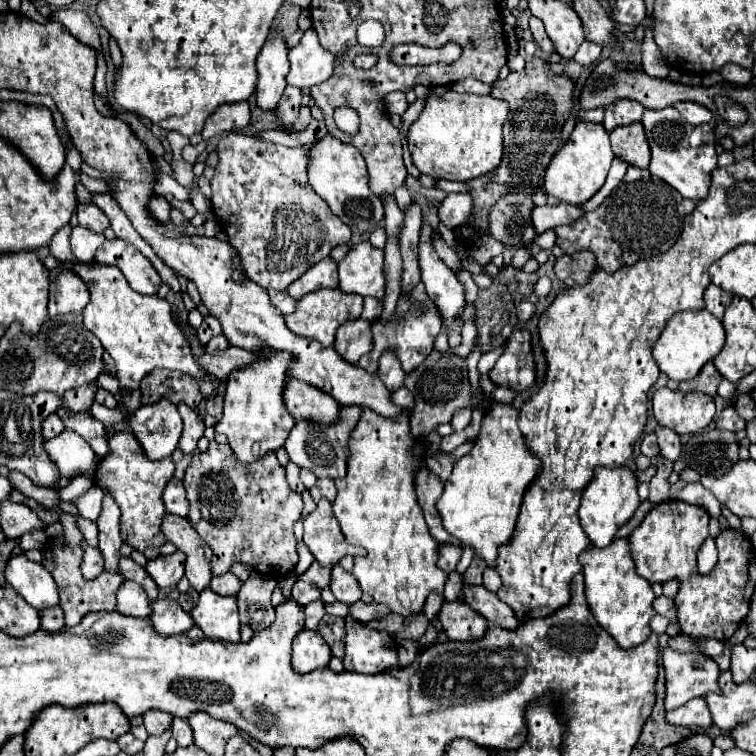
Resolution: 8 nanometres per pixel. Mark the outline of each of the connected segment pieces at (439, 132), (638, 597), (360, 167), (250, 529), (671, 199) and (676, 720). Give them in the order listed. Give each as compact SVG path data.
M452 89L444 95L430 95L408 133L414 165L424 175L448 181L468 181L494 171L502 161L502 129L508 115L510 105L492 95L468 95Z
M614 539L604 549L586 549L580 555L580 563L586 581L586 601L598 625L606 629L620 647L634 647L644 643L652 635L650 619L656 615L652 609L654 593L650 583L636 573L628 539Z
M330 133L310 147L308 183L328 203L330 211L336 217L340 217L348 227L368 231L384 219L382 201L368 189L368 173L364 157L358 153L358 149L354 149L354 145L346 145Z
M210 441L206 453L192 455L192 461L184 473L184 489L186 499L190 503L188 521L214 553L210 561L210 569L214 575L226 573L230 565L236 561L246 563L258 573L268 573L272 577L284 577L294 569L294 565L298 563L298 555L292 525L302 515L302 497L288 487L284 467L278 463L276 453L266 453L264 457L260 457L250 465L242 465L234 457L230 445Z
M628 167L624 179L596 211L584 213L578 221L554 229L558 237L556 243L564 253L592 249L602 269L616 271L622 265L634 265L638 259L668 251L682 233L684 215L690 213L694 205L692 199L684 199L678 191L670 189L670 185L650 175L648 169Z
M704 697L690 699L686 705L666 711L666 721L672 725L682 725L682 727L710 727L712 717L708 711L708 705Z

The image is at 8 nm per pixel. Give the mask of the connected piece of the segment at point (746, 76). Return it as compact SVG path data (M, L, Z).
M729 63L719 71L724 81L736 83L736 85L746 85L753 79L752 71L745 69L737 64Z

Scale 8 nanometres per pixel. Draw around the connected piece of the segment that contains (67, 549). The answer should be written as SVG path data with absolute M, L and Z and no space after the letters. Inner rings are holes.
M48 545L44 549L44 561L42 561L42 565L52 573L54 581L58 585L60 607L64 609L64 619L66 619L66 625L70 625L70 627L78 625L80 619L90 611L114 611L116 591L122 583L122 575L112 575L112 573L104 573L104 575L96 577L94 581L86 581L80 573L82 553L84 553L84 549L80 545L64 545L64 547Z

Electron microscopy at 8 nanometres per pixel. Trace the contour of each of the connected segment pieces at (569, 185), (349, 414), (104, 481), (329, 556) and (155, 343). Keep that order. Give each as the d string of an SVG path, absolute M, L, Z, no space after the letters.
M580 121L580 123L576 123L568 143L552 157L552 161L546 169L544 189L546 189L546 193L554 195L558 201L582 205L582 201L588 201L604 185L612 159L614 159L614 153L610 149L610 141L608 141L608 133L606 133L604 125Z
M342 407L340 409L342 417L334 425L334 429L326 429L320 425L310 425L310 421L296 421L294 429L290 431L290 437L286 441L286 451L290 455L290 461L296 463L298 467L310 469L316 477L330 477L330 479L340 479L344 477L342 473L334 473L336 469L346 469L346 461L350 457L348 451L348 437L350 429L356 427L362 409L360 407Z
M130 431L114 433L108 441L110 453L100 461L96 469L96 485L104 487L112 493L114 501L122 509L120 517L120 535L124 543L130 547L144 551L146 547L160 547L166 543L164 533L160 531L162 519L166 515L164 503L162 503L162 491L168 485L170 477L174 477L174 461L172 457L166 457L162 461L152 461L142 451L138 439Z
M322 499L318 503L316 511L312 511L304 519L304 543L308 545L310 553L316 557L316 561L320 565L336 565L346 555L352 555L354 557L354 555L360 555L362 553L358 547L352 547L352 545L346 543L346 539L344 539L344 535L340 531L340 525L338 525L338 521L336 521L336 517L332 513L332 503L326 501L326 499Z
M96 261L74 263L72 271L86 283L90 291L90 303L84 307L84 325L102 341L106 353L114 359L116 379L120 381L122 389L138 389L144 375L148 375L152 369L166 367L194 377L204 397L212 393L214 385L194 361L188 341L182 337L178 325L174 325L174 313L166 299L160 299L158 295L136 293L122 277L122 271L112 265L102 265Z

